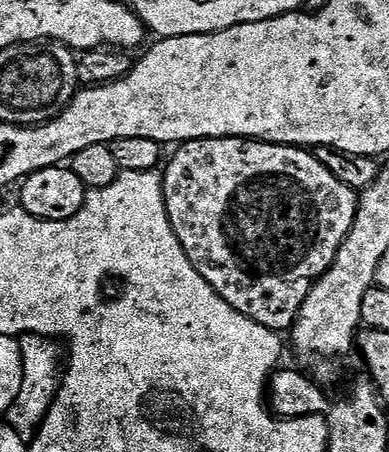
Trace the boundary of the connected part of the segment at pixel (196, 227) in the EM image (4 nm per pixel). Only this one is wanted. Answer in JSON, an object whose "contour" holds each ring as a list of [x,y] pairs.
{"contour":[[[218,136],[212,140],[188,140],[178,145],[172,152],[175,153],[172,156],[170,153],[161,172],[165,206],[169,214],[169,222],[189,258],[189,262],[193,262],[193,266],[199,271],[201,278],[205,278],[205,282],[209,282],[209,286],[213,286],[214,292],[221,298],[225,298],[225,302],[229,302],[229,306],[233,306],[233,310],[237,310],[241,314],[245,314],[245,318],[265,326],[268,332],[286,333],[293,328],[298,311],[301,310],[305,298],[309,297],[309,292],[313,290],[314,284],[333,266],[337,258],[337,250],[341,250],[341,242],[345,242],[345,238],[353,226],[355,215],[359,209],[356,189],[345,186],[345,182],[341,182],[336,176],[329,174],[327,167],[303,146],[266,144],[263,140],[249,140],[241,136]]]}

